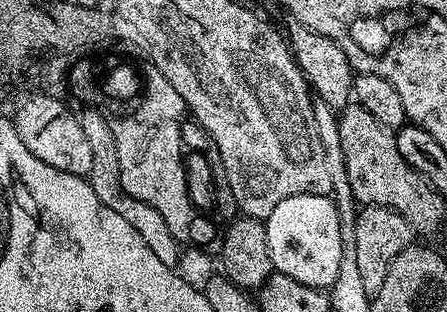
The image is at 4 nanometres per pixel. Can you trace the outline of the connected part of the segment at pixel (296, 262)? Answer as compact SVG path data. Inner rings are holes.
M301 194L280 200L264 219L268 232L268 252L275 271L292 276L305 286L326 290L333 286L336 272L340 272L342 237L340 216L333 197L324 194Z

